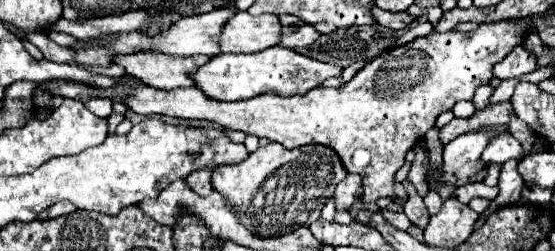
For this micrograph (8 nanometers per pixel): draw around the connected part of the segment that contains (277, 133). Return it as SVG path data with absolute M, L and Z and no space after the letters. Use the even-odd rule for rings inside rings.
M508 21L484 23L470 33L456 29L446 33L434 31L384 51L338 89L316 87L306 95L260 95L232 103L206 97L198 87L162 91L138 85L132 91L122 79L120 91L84 91L84 87L76 87L76 83L46 83L42 87L52 95L80 101L110 97L112 101L124 101L140 115L158 113L178 119L206 119L226 129L278 141L286 149L320 143L332 147L340 155L348 173L360 173L364 177L364 205L372 205L380 197L392 197L400 203L394 195L394 175L404 165L406 151L424 139L442 111L450 111L462 99L472 99L474 91L492 79L494 63L504 59L516 45L520 45L520 27L512 27Z

